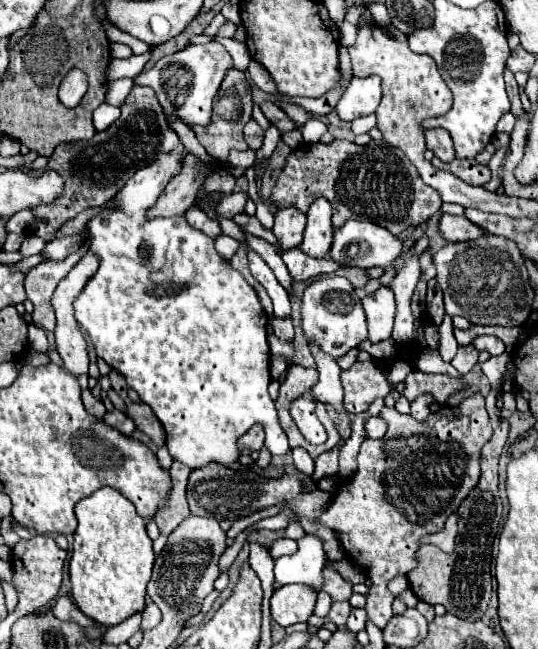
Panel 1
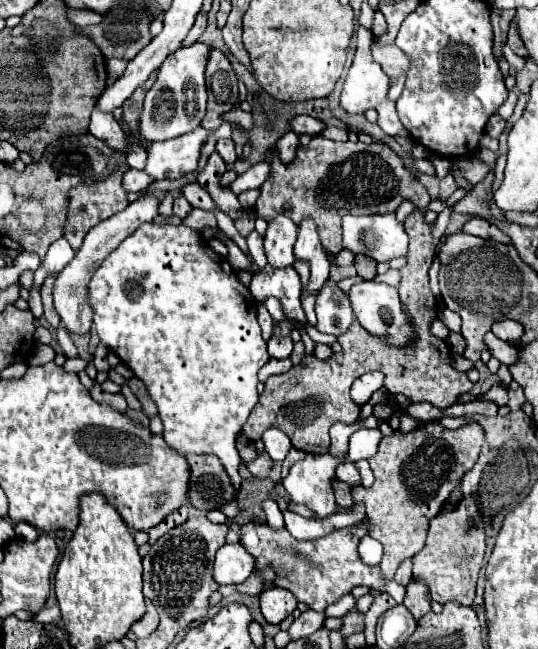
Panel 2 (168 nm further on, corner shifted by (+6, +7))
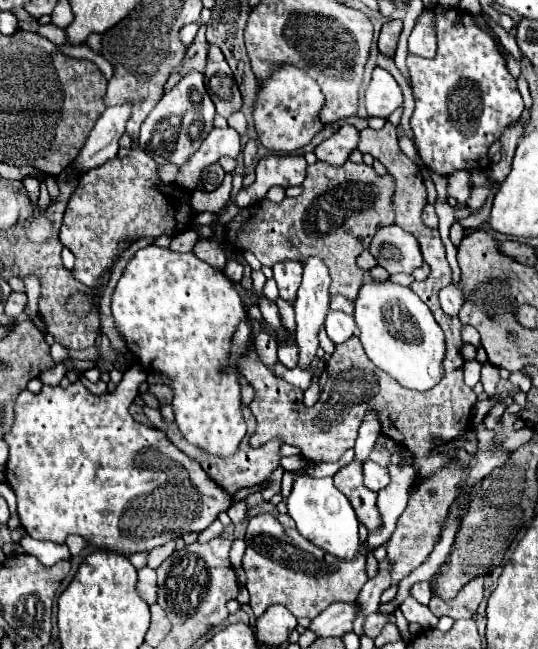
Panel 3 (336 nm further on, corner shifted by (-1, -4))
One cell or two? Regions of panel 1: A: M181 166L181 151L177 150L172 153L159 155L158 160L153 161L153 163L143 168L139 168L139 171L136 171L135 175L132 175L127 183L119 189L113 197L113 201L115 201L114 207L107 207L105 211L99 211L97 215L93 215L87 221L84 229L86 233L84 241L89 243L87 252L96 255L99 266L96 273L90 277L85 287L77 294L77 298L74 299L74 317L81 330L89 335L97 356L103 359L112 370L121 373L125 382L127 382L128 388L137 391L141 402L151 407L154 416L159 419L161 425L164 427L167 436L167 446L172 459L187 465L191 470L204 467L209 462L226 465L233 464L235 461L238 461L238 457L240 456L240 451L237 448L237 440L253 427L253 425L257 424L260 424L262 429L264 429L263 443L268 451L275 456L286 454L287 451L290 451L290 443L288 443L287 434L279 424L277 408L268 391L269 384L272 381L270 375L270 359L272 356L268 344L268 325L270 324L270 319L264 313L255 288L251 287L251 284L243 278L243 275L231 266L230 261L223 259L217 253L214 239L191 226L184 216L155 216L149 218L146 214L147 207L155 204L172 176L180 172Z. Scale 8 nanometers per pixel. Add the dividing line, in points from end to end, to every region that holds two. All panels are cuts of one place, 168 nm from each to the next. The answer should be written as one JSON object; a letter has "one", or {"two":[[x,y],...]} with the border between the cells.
{"A":"one"}

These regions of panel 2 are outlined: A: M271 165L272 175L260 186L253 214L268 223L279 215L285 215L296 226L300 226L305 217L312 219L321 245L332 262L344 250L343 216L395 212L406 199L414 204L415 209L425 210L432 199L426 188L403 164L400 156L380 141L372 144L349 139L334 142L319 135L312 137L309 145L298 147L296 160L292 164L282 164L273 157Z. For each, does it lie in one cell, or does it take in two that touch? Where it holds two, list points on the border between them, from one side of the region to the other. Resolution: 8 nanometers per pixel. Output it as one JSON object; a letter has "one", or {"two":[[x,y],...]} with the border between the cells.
{"A":"one"}

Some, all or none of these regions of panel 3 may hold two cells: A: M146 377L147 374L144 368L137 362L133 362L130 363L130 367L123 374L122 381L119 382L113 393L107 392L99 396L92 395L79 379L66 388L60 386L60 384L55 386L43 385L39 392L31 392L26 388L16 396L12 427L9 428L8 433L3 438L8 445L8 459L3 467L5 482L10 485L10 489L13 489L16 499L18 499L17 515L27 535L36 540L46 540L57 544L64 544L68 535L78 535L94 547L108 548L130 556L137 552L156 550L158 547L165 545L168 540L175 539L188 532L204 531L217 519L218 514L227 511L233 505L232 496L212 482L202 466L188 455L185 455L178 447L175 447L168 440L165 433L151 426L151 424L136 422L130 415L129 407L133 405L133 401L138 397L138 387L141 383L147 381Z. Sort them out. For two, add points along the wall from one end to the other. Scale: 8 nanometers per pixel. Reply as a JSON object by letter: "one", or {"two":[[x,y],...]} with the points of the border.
{"A":"one"}

